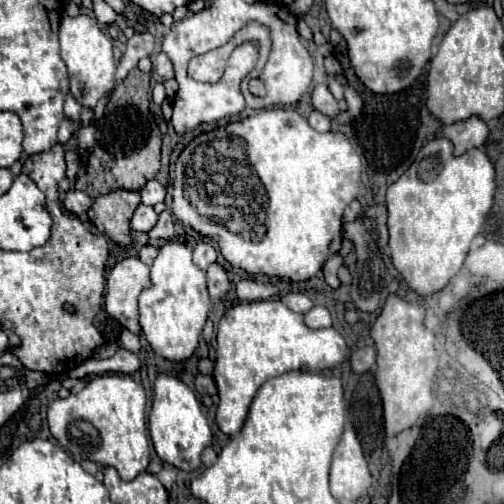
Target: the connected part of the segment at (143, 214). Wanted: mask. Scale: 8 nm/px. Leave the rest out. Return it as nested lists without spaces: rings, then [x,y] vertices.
[[[140,203],[138,209],[134,211],[134,217],[132,217],[132,221],[130,221],[130,227],[132,227],[134,231],[150,231],[150,229],[156,225],[156,221],[158,221],[156,211],[154,211],[152,207]]]

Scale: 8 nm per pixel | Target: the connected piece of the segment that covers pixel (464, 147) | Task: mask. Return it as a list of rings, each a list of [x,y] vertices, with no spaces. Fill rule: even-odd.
[[[470,117],[466,121],[444,125],[440,133],[454,143],[454,153],[462,155],[474,147],[484,145],[488,139],[488,125],[480,117]]]

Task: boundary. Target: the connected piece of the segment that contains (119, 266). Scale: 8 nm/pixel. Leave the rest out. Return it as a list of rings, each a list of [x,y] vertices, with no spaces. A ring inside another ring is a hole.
[[[138,257],[116,263],[106,281],[106,313],[132,333],[140,333],[138,295],[146,287],[150,287],[150,267]]]

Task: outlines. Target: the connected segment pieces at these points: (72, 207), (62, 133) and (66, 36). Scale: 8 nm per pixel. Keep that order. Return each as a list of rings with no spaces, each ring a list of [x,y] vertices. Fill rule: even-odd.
[[[70,189],[66,195],[64,195],[64,207],[80,217],[86,215],[86,211],[90,209],[92,205],[92,199],[84,193],[84,191],[78,191],[78,189]]]
[[[64,119],[58,128],[57,137],[59,143],[66,143],[66,141],[68,141],[73,132],[77,129],[77,126],[77,123],[70,121],[68,119]]]
[[[63,11],[59,25],[59,45],[62,61],[68,67],[68,75],[70,75],[70,91],[76,97],[76,101],[88,109],[94,109],[100,97],[106,97],[116,81],[114,81],[114,73],[116,73],[116,63],[112,57],[112,37],[102,33],[96,19],[90,17],[88,13],[82,13],[76,17],[68,16]]]

